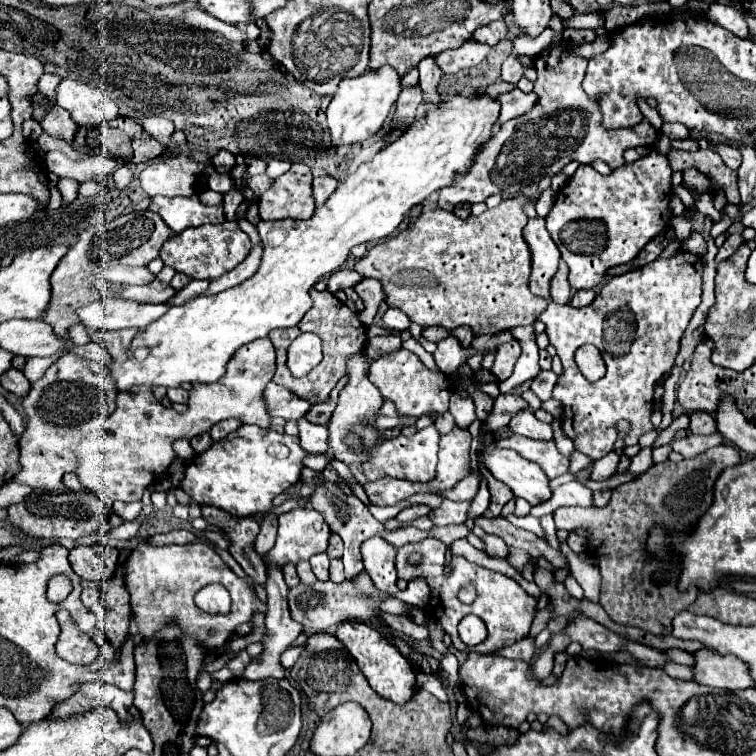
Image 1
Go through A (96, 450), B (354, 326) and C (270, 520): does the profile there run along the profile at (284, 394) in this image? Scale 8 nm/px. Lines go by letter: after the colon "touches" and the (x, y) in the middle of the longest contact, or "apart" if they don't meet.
A: touches (265, 399)
B: touches (293, 391)
C: apart

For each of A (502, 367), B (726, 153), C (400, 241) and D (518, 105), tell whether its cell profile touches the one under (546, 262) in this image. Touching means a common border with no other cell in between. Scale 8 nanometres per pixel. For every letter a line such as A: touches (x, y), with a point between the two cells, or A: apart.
A: apart
B: apart
C: touches (531, 264)
D: apart

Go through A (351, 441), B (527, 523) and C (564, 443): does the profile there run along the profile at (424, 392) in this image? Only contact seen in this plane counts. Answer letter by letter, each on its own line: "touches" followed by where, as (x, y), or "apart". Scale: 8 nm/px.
A: touches (374, 384)
B: apart
C: apart

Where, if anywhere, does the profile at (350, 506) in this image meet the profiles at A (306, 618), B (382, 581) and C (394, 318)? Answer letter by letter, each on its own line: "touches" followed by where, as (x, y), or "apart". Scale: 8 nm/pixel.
A: touches (356, 579)
B: touches (360, 550)
C: apart

